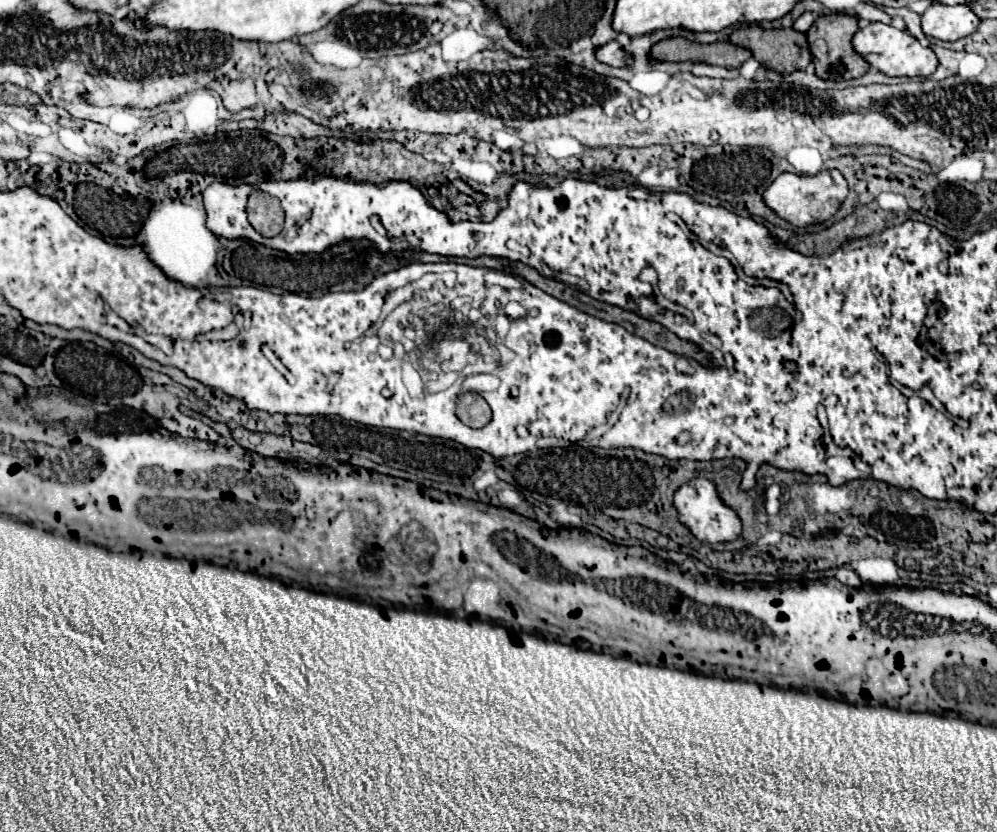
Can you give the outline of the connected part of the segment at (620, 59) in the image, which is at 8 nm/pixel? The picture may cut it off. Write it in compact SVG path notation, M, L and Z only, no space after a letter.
M616 40L606 42L604 46L596 48L596 60L614 68L620 68L622 64L626 64L626 52L622 52L622 46Z

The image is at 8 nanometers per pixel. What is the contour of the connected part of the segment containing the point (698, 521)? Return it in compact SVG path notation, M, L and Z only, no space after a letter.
M694 478L684 483L674 494L674 504L678 508L680 520L690 528L690 532L702 542L730 542L740 538L740 518L736 512L720 499L713 482L706 478Z

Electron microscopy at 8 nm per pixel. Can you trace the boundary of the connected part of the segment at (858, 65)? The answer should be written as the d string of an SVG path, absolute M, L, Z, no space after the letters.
M828 14L816 18L816 22L806 32L806 38L808 38L812 64L816 68L818 78L840 82L840 80L852 80L866 74L868 64L854 52L854 48L850 48L850 40L856 30L858 30L858 20L848 14Z

